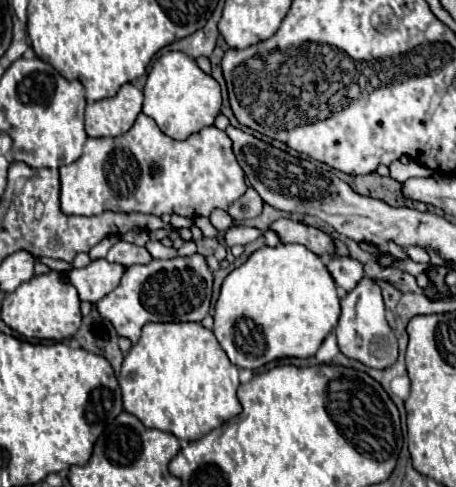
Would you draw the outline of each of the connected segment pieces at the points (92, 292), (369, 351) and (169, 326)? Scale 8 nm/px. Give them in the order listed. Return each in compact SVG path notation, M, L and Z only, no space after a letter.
M96 259L82 269L64 271L62 277L66 283L76 287L80 301L96 303L118 285L122 273L124 273L122 265L108 263L106 259Z
M364 277L350 293L346 293L346 297L340 299L340 303L342 303L342 315L334 329L340 351L348 359L356 359L372 369L386 369L394 365L398 357L398 341L386 321L386 307L382 301L380 287L372 279Z
M146 323L140 341L124 357L118 383L124 411L138 417L146 427L168 431L182 441L200 439L242 411L236 397L240 385L238 367L226 359L226 353L218 347L214 333L200 323Z

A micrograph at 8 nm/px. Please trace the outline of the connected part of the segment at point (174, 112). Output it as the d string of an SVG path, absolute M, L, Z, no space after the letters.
M168 51L154 61L144 87L142 113L154 119L162 133L172 139L188 139L202 127L212 125L216 115L220 113L220 107L220 85L210 75L206 75L194 59L180 51Z

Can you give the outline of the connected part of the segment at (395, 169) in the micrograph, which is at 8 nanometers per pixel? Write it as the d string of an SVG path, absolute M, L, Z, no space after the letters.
M394 161L394 163L388 165L388 169L390 169L390 177L396 179L396 181L400 181L400 183L404 183L410 177L430 177L432 175L432 171L428 167L418 165L416 161L410 161L410 163Z

